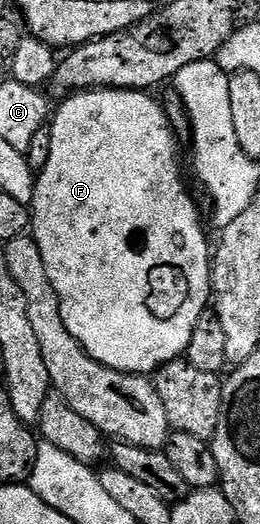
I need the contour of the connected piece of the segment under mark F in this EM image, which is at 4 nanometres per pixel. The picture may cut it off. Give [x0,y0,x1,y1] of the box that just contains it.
[32,89,212,375]

